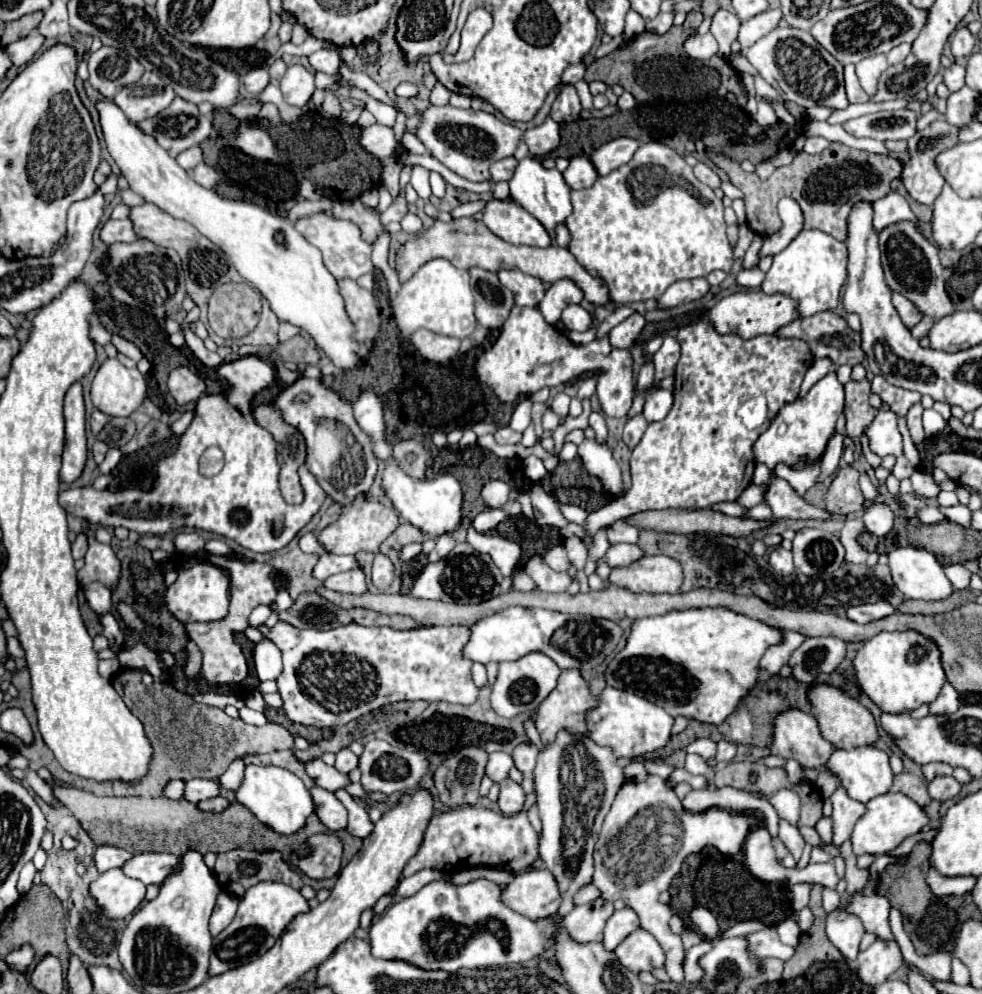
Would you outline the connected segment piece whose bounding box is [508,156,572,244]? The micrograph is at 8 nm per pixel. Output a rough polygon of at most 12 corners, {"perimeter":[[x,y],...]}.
{"perimeter":[[528,156],[510,196],[550,232],[570,212],[562,172]]}

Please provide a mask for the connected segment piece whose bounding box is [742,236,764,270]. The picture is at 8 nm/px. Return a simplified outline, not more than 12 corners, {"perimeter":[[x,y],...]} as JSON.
{"perimeter":[[760,236],[752,240],[748,248],[742,268],[758,266],[760,260],[760,246],[762,240]]}

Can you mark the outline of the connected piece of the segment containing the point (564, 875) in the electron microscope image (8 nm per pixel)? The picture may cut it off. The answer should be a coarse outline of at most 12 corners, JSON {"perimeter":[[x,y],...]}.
{"perimeter":[[560,732],[534,768],[558,916],[592,882],[624,782],[612,750]]}

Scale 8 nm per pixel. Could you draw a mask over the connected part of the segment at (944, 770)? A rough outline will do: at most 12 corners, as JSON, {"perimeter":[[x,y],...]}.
{"perimeter":[[944,762],[922,766],[924,778],[950,776],[954,768]]}

